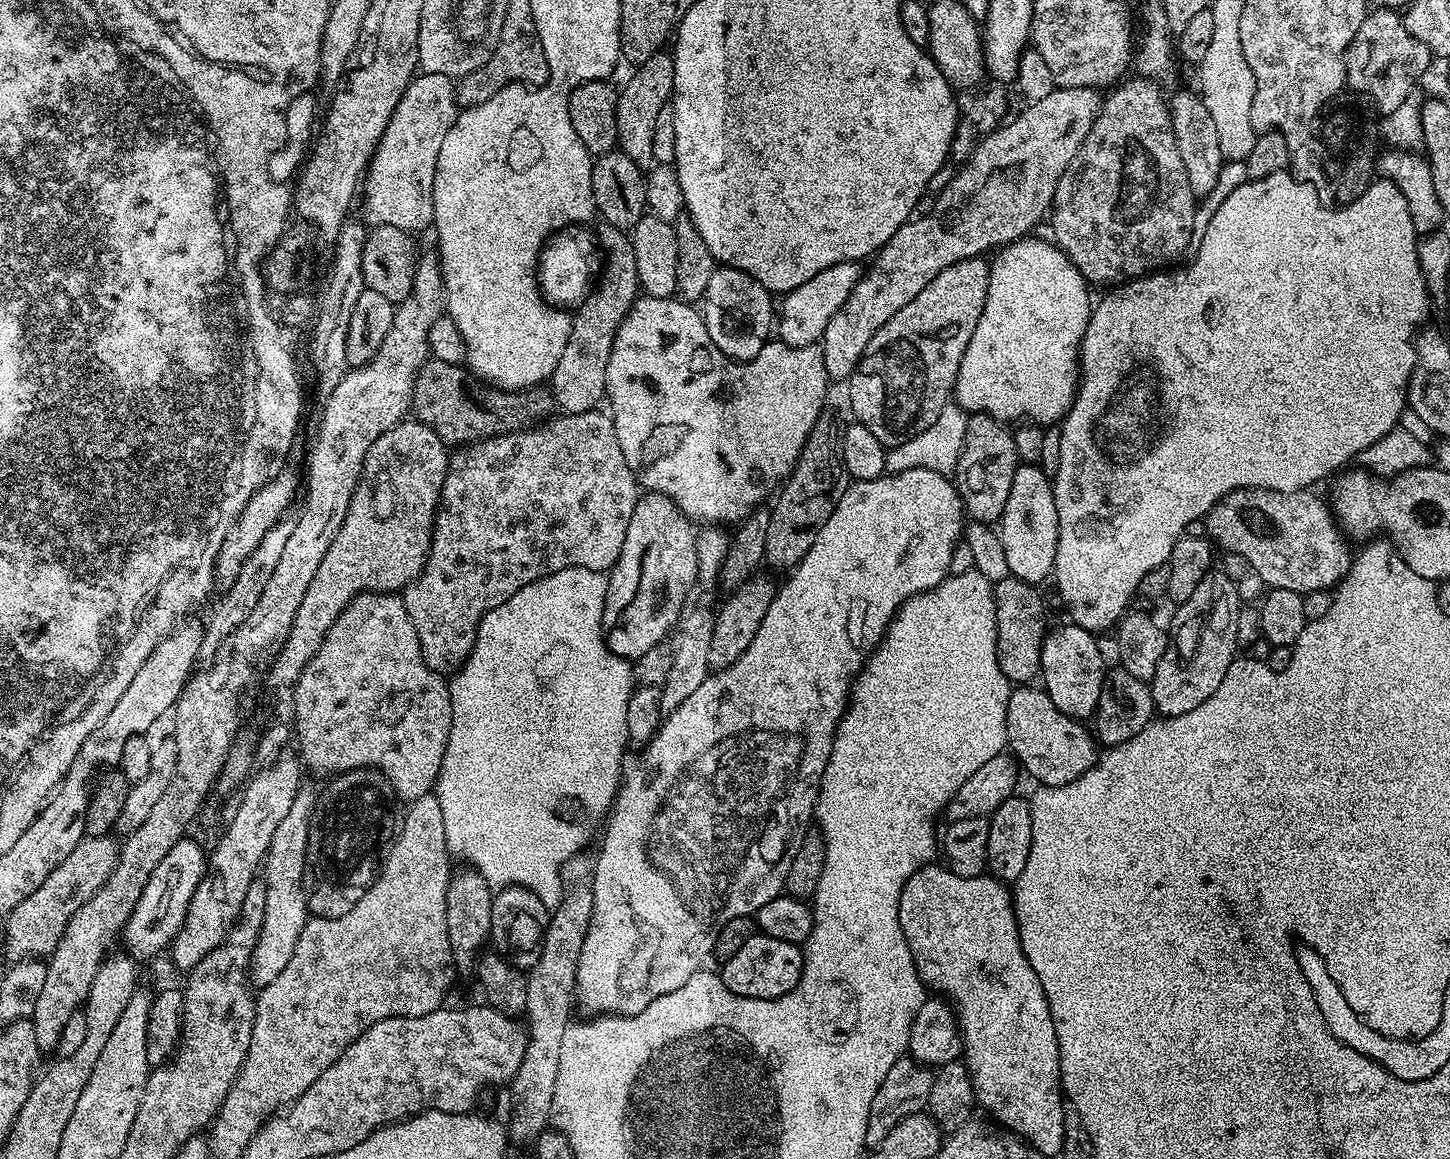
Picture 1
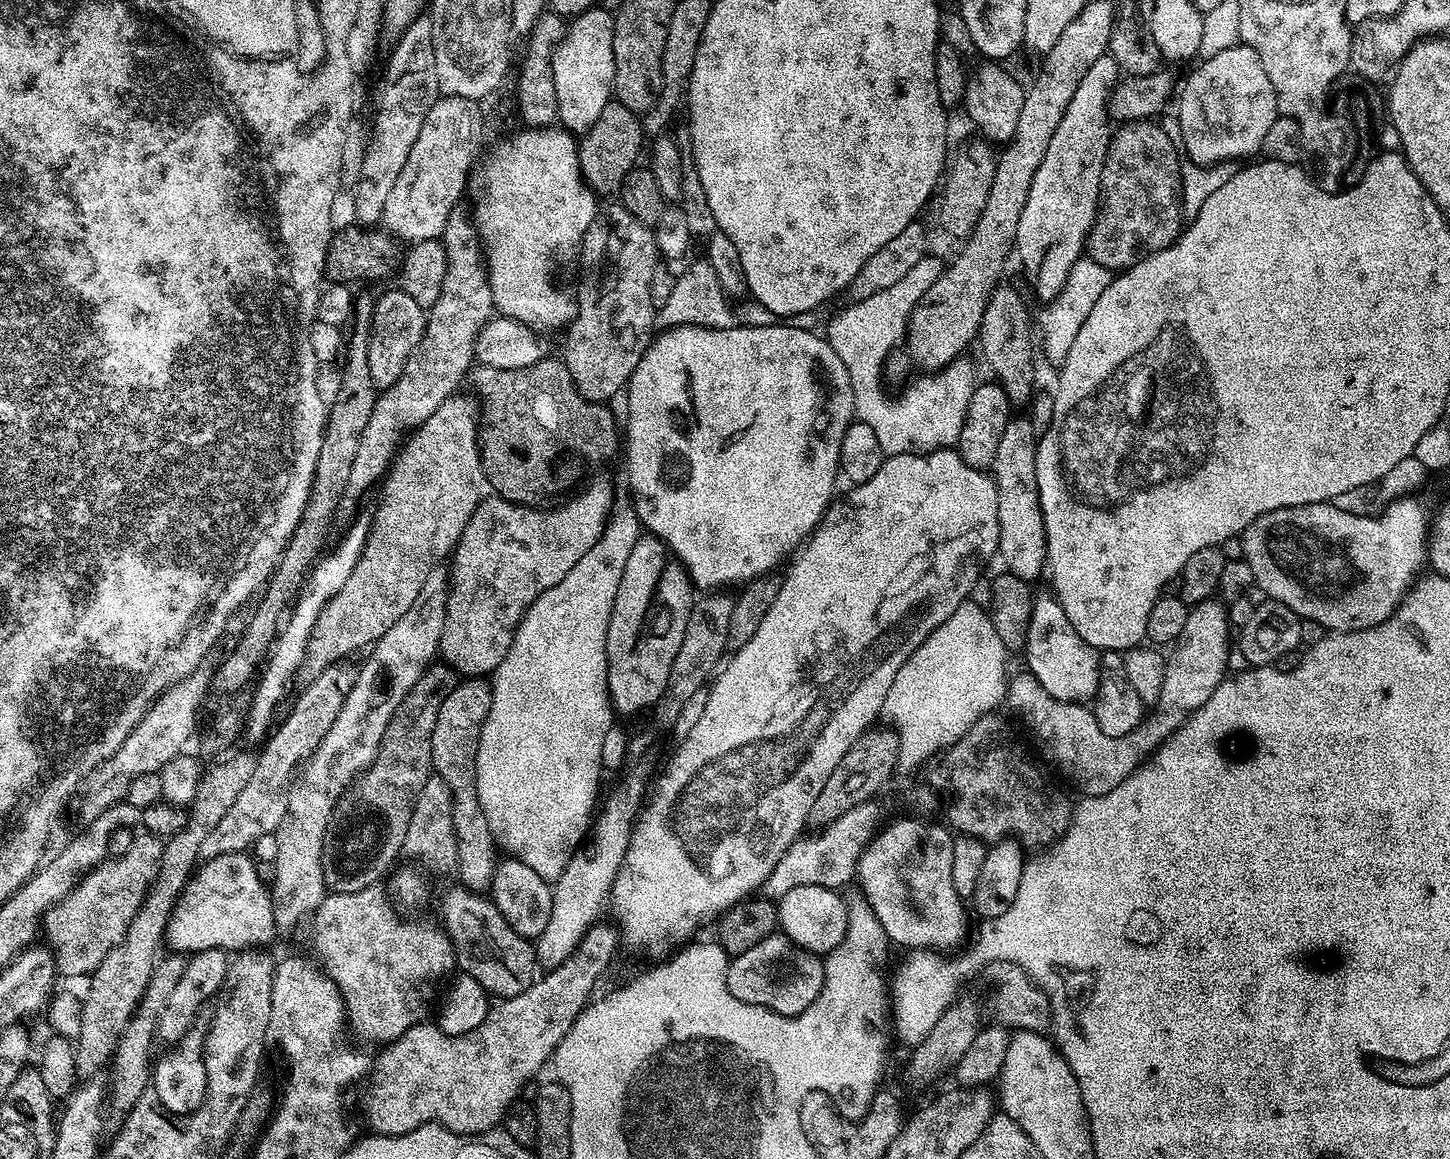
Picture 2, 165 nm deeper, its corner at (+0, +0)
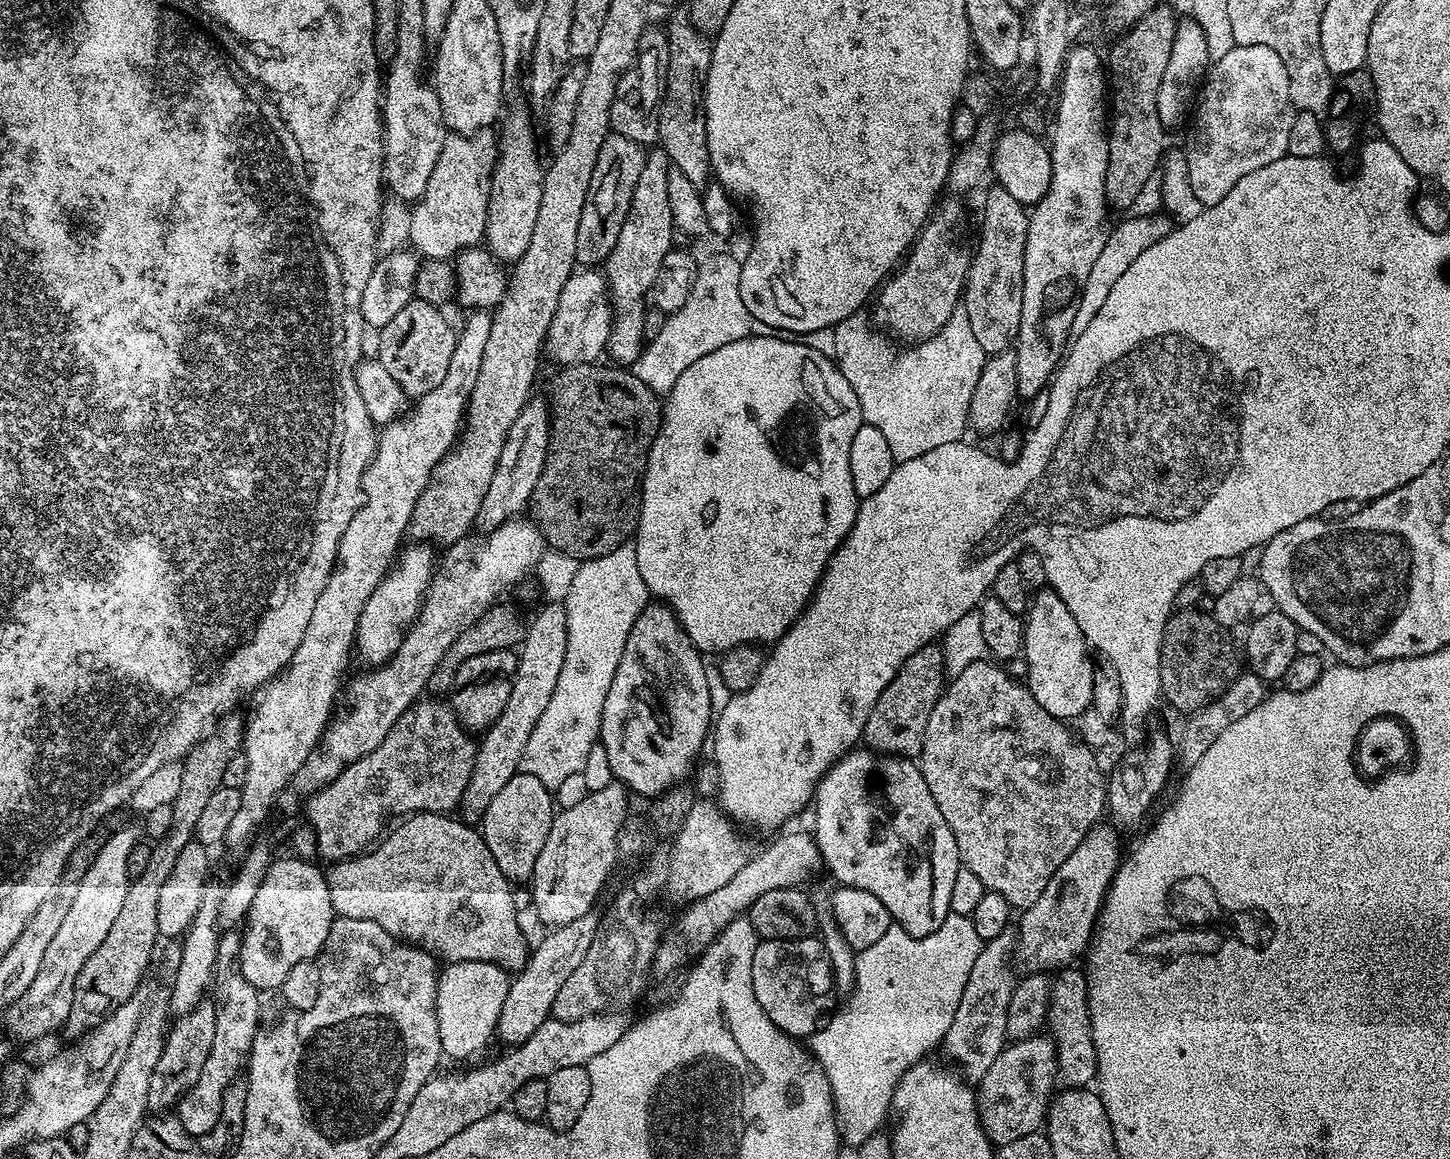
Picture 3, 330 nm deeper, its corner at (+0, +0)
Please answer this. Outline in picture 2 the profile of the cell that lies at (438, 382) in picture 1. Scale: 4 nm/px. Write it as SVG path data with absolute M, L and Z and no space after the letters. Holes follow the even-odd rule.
M545 358L534 362L525 368L515 368L514 370L498 370L491 368L485 364L473 367L470 372L470 384L472 380L472 388L476 391L476 396L480 399L480 424L478 420L478 439L480 442L480 469L484 472L484 478L487 487L491 489L495 495L499 496L501 500L509 500L512 504L521 506L544 506L552 500L555 496L563 497L565 494L571 493L577 487L576 483L580 479L583 481L591 468L599 466L603 460L608 460L616 452L616 447L621 447L622 434L616 430L618 423L612 416L609 405L604 402L597 402L595 400L587 400L574 386L574 382L570 378L570 370L565 366L563 359Z

